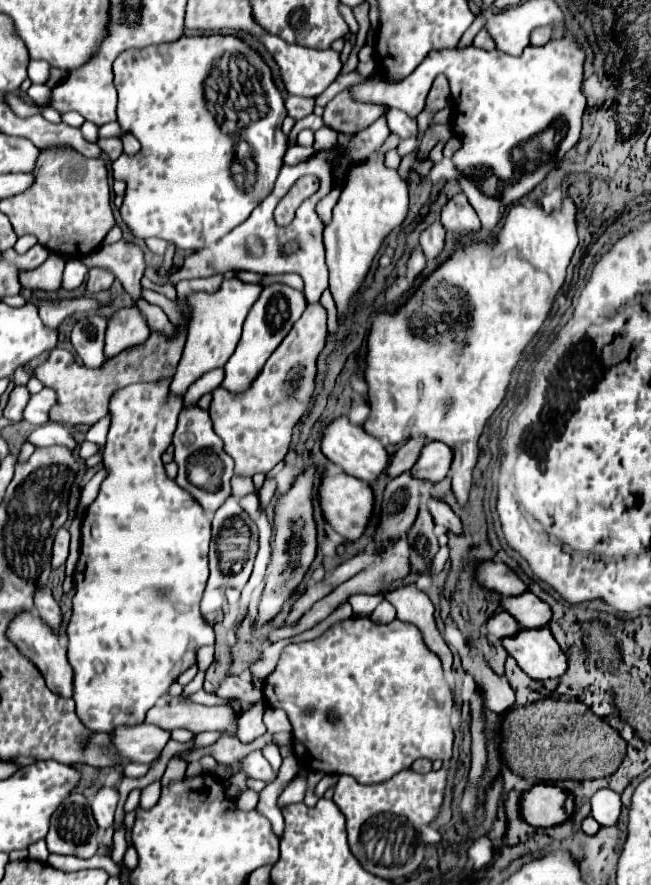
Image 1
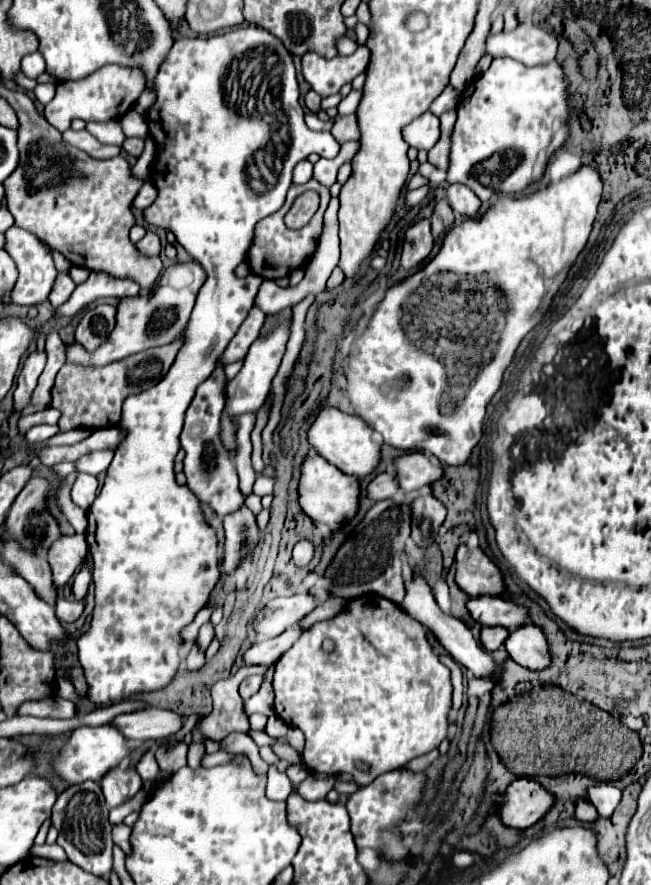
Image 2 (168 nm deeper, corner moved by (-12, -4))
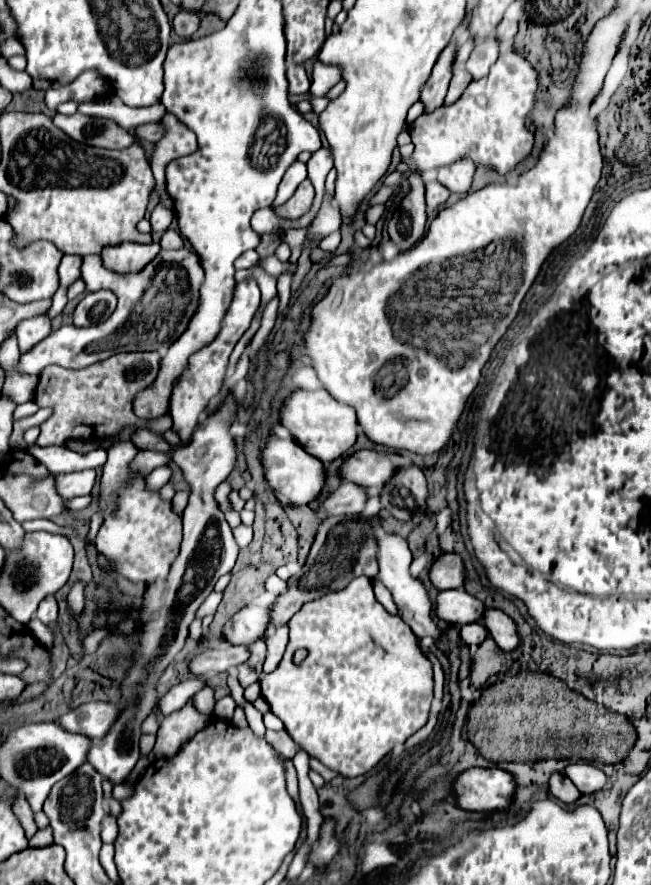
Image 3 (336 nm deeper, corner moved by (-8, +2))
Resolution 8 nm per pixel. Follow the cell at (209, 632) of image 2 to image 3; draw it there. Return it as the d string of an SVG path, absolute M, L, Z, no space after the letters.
M212 592L212 594L200 604L200 608L198 608L198 612L196 612L196 618L202 620L202 618L206 618L206 616L212 616L212 614L216 612L218 604L220 604L220 598L222 598L220 592Z

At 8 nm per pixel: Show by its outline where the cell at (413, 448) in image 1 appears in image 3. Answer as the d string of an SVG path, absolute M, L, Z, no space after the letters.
M344 482L326 502L320 506L320 516L334 514L360 514L368 502L368 494L354 482Z

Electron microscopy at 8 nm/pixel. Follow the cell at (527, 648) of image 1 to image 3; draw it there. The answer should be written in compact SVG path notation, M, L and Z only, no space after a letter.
M492 608L486 610L486 628L490 636L496 640L496 644L506 652L518 650L522 646L514 620L502 610L492 610Z

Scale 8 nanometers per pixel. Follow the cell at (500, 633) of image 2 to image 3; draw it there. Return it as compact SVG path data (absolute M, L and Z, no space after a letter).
M474 622L474 624L466 624L466 626L462 626L460 636L462 636L462 642L466 642L468 646L480 646L480 644L486 640L488 630L486 630L484 626L480 626L480 624Z

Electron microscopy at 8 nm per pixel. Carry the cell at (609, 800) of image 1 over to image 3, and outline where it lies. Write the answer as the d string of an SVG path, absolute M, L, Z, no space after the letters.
M588 762L570 764L566 768L566 776L574 782L574 786L582 794L596 794L598 790L602 790L606 786L606 774Z

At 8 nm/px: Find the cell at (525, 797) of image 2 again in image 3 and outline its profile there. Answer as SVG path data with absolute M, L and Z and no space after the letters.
M470 768L454 782L454 794L464 810L508 810L516 794L516 778L500 768Z

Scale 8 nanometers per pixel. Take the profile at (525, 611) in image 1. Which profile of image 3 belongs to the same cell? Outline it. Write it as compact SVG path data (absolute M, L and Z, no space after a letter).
M456 588L456 590L444 590L438 594L436 614L438 618L458 626L472 624L472 622L480 622L484 626L486 606L484 602L468 594L464 588Z

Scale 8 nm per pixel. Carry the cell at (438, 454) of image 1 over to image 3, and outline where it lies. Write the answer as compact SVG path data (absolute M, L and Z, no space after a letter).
M360 450L344 460L342 476L360 486L384 486L398 472L398 464L380 456L376 450Z

